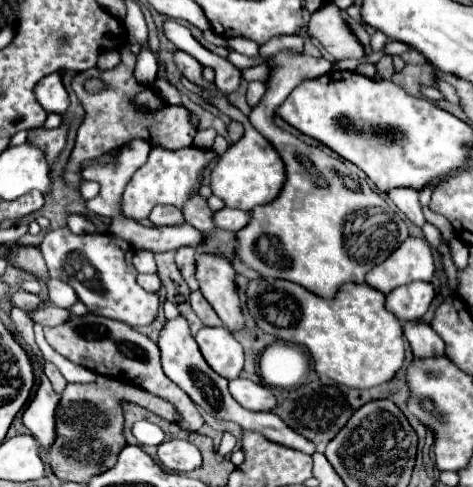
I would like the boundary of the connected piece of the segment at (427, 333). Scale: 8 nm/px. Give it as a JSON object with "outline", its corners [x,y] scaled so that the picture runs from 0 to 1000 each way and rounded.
{"outline":[[[863,661],[858,698],[867,702],[875,731],[922,731],[922,723],[939,723],[934,694],[905,661]]]}

